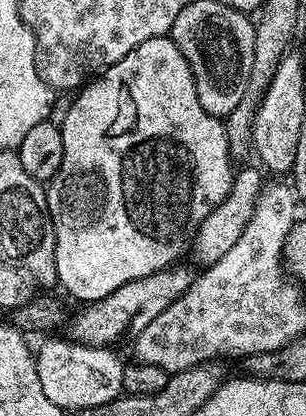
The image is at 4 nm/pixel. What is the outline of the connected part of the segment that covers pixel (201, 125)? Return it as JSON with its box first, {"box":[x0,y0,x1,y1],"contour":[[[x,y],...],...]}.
{"box":[45,35,235,303],"contour":[[[168,35],[139,43],[139,47],[135,47],[135,51],[119,59],[119,63],[92,78],[70,100],[67,115],[59,124],[63,135],[63,163],[59,163],[59,171],[47,183],[45,198],[53,223],[55,267],[60,288],[65,288],[75,300],[83,301],[81,303],[99,301],[125,283],[143,279],[153,272],[180,262],[184,258],[181,256],[184,255],[185,248],[188,245],[190,248],[197,229],[207,219],[207,215],[211,215],[211,211],[215,211],[215,207],[219,207],[219,203],[223,203],[223,199],[227,199],[231,191],[235,161],[229,152],[229,136],[225,130],[225,121],[203,111],[203,103],[199,103],[199,95],[195,91],[191,67],[187,59],[183,59],[183,51],[175,47],[172,37]]]}

